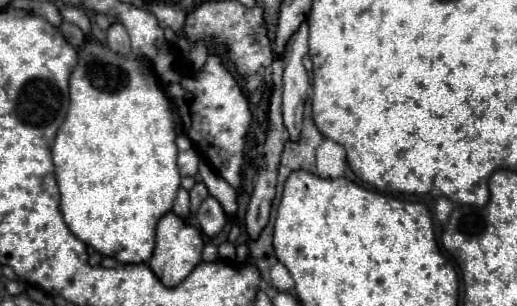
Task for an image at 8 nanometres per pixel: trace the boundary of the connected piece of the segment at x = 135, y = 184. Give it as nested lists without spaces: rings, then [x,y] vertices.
[[[86,39],[86,43],[78,49],[78,55],[80,55],[78,67],[70,75],[70,109],[68,109],[62,127],[58,129],[54,145],[52,145],[52,159],[56,165],[56,183],[60,189],[60,211],[64,215],[68,229],[80,241],[84,241],[88,247],[96,249],[98,253],[114,257],[120,263],[132,263],[132,265],[148,263],[152,257],[152,251],[154,251],[156,223],[164,213],[172,211],[172,203],[174,203],[176,191],[180,187],[180,173],[176,167],[176,143],[174,143],[176,135],[174,135],[174,121],[170,115],[170,101],[168,101],[166,93],[156,85],[154,73],[148,71],[142,63],[138,63],[134,57],[122,57],[94,39]]]

